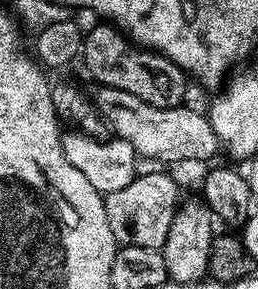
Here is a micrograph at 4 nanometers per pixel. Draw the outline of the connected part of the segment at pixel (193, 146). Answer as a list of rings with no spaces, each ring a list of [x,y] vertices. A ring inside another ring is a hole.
[[[103,85],[98,89],[100,91],[96,93],[96,104],[94,103],[98,114],[102,116],[112,132],[118,138],[129,141],[136,155],[144,160],[160,159],[164,165],[186,159],[211,161],[215,151],[220,150],[217,137],[211,128],[211,120],[204,112],[202,115],[199,111],[190,111],[187,105],[154,107],[141,101],[141,97],[133,97],[133,93],[120,87]]]

